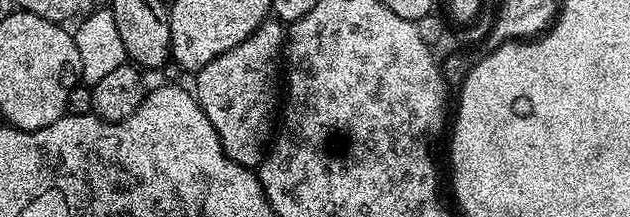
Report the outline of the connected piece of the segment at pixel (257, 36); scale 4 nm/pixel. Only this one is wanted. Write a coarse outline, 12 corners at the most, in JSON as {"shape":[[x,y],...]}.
{"shape":[[268,18],[193,77],[226,157],[272,140],[287,29]]}

